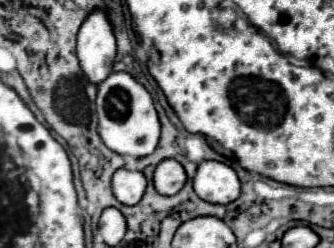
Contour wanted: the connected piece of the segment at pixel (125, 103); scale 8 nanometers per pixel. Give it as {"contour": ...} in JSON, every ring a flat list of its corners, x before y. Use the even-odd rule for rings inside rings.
{"contour":[[111,73,105,81,99,83,97,117,97,131,111,151,119,155,131,155,135,159,151,155,155,151,161,129,159,117,147,89,141,83,137,83,129,73]]}

